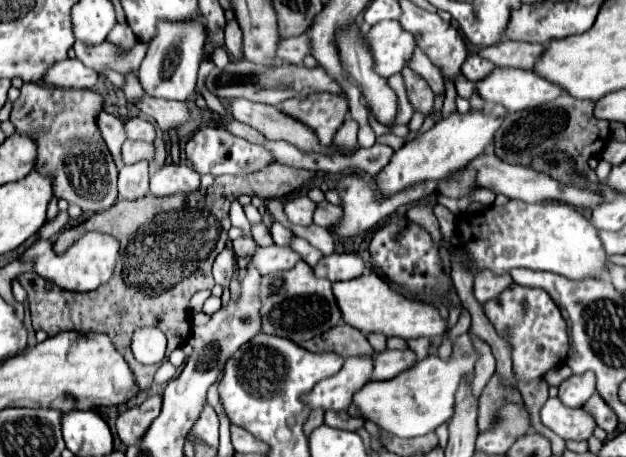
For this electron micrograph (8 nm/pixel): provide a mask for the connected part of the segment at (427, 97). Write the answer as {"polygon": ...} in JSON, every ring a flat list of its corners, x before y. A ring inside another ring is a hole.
{"polygon":[[410,68,402,70,404,74,404,82,406,82,406,90,408,90,408,98,414,106,414,110,422,112,422,114,430,114,432,110,432,102,434,102,434,94,428,88,428,82,420,76,416,76,416,72,412,72]]}

